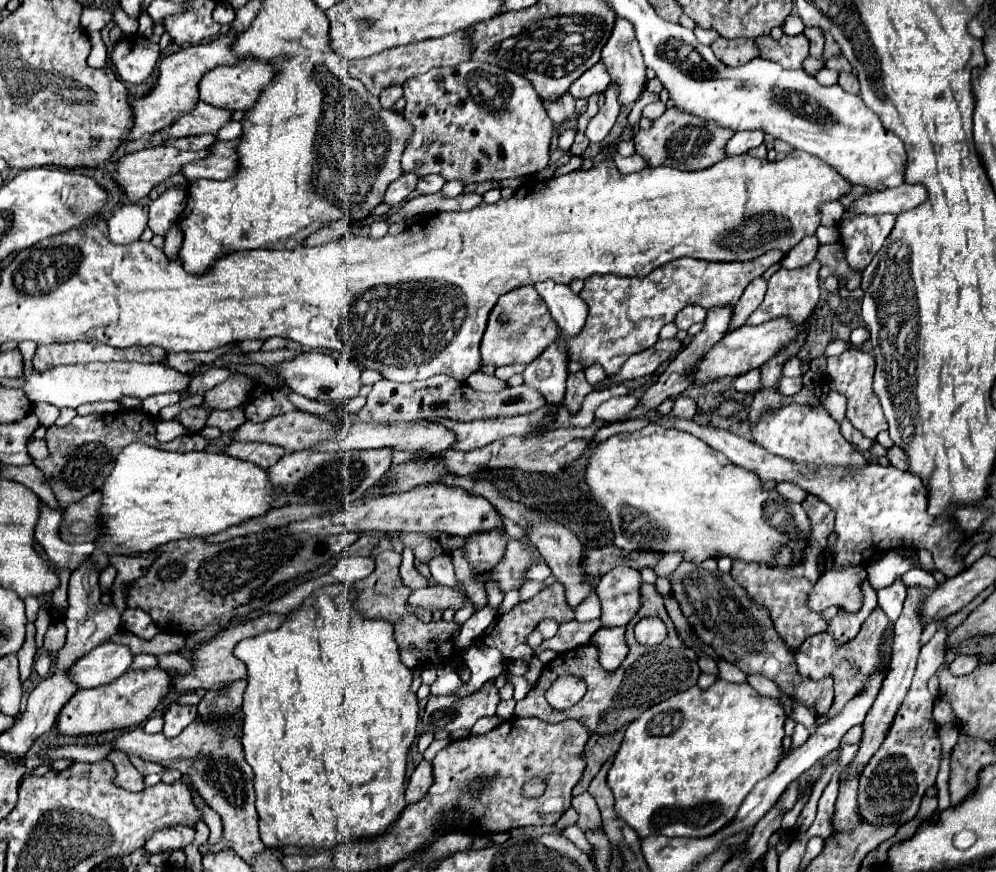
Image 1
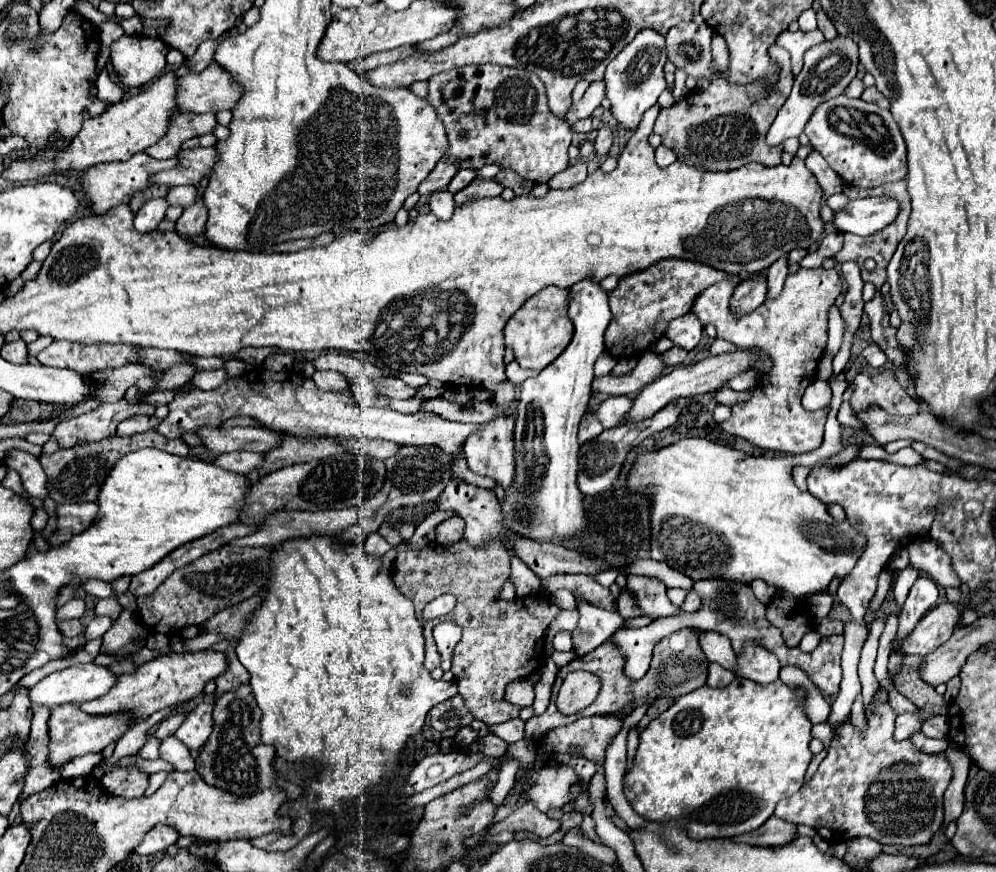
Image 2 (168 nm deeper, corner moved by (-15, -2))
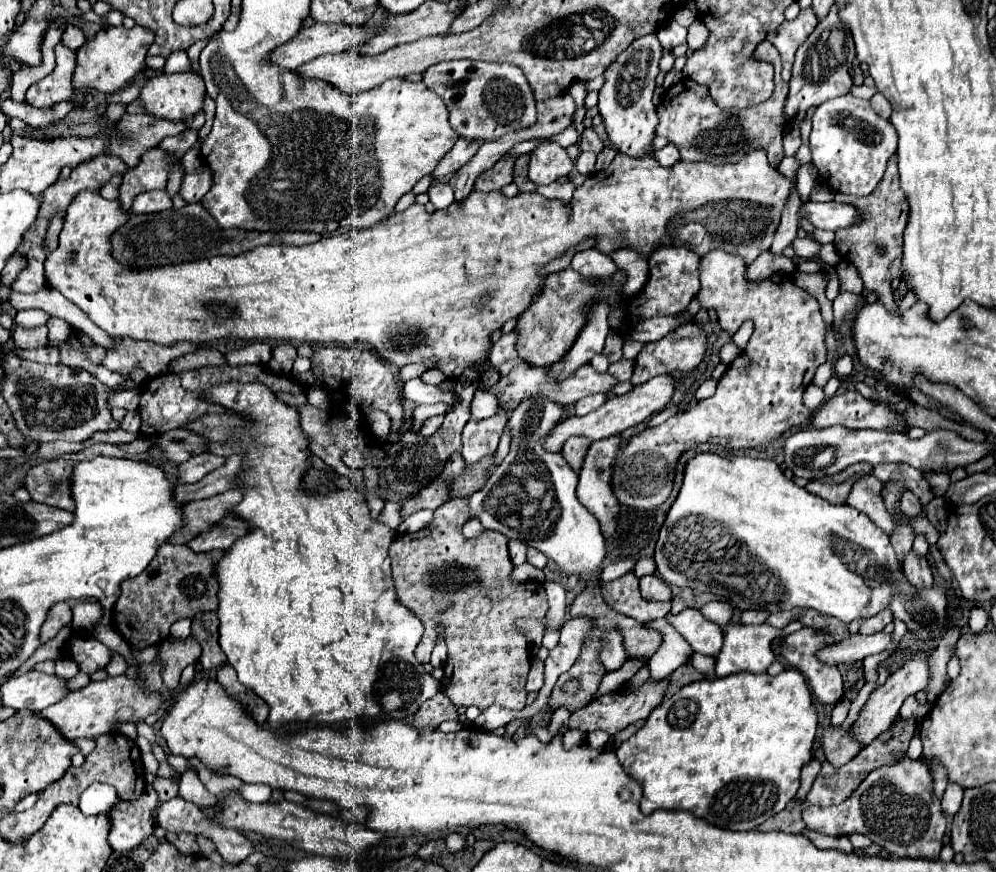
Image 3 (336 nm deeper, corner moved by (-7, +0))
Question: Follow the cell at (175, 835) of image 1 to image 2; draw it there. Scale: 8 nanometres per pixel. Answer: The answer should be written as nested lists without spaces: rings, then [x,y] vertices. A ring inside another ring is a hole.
[[[159,825],[159,827],[153,827],[153,829],[145,835],[143,843],[135,849],[135,853],[139,853],[139,855],[159,853],[159,851],[165,851],[169,845],[173,845],[177,839],[179,839],[179,835],[175,833],[173,827]]]

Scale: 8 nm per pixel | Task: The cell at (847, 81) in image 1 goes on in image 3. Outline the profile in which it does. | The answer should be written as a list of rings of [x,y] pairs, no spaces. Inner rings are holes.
[[[877,93],[873,99],[871,99],[871,105],[873,105],[873,109],[875,109],[875,113],[879,115],[879,117],[883,117],[883,119],[889,119],[891,117],[891,103],[881,95],[881,93]]]

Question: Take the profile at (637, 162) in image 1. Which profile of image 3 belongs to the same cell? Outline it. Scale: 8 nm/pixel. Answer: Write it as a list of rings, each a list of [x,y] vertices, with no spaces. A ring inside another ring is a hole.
[[[669,143],[667,147],[655,151],[655,159],[657,159],[663,167],[671,167],[671,165],[675,165],[675,163],[681,159],[681,155],[679,155],[679,149]]]

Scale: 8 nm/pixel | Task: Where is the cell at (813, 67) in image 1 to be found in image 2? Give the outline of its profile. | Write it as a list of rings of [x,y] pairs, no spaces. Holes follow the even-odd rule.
[[[839,35],[835,41],[823,41],[819,47],[811,47],[805,55],[805,65],[803,65],[801,73],[795,77],[795,85],[793,85],[789,99],[783,103],[773,125],[767,131],[765,143],[781,145],[783,141],[787,141],[791,137],[799,137],[803,133],[803,127],[805,127],[811,111],[819,103],[823,103],[823,99],[841,95],[845,91],[845,87],[849,85],[849,81],[855,77],[855,73],[857,73],[857,47],[849,37]],[[831,61],[833,61],[833,65],[827,65]]]

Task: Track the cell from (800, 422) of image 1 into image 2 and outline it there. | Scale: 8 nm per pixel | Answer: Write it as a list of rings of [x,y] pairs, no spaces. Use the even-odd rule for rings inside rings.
[[[799,269],[787,275],[779,299],[765,301],[755,313],[735,317],[729,311],[729,299],[735,291],[737,275],[733,281],[715,283],[705,289],[693,305],[693,313],[703,325],[715,325],[717,337],[735,343],[737,347],[761,347],[773,361],[773,371],[759,383],[755,395],[747,403],[733,405],[731,419],[721,423],[731,435],[749,439],[761,449],[781,451],[785,455],[801,455],[817,449],[823,443],[823,427],[829,409],[807,411],[801,407],[805,387],[815,379],[817,363],[827,341],[827,313],[835,299],[841,295],[841,277],[835,269]]]

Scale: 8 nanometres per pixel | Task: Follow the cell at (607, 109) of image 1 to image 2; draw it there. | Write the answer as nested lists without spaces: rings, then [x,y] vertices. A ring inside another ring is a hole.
[[[603,125],[599,131],[597,131],[597,137],[595,137],[595,149],[597,149],[597,155],[607,155],[609,149],[613,145],[613,129],[609,125]]]

